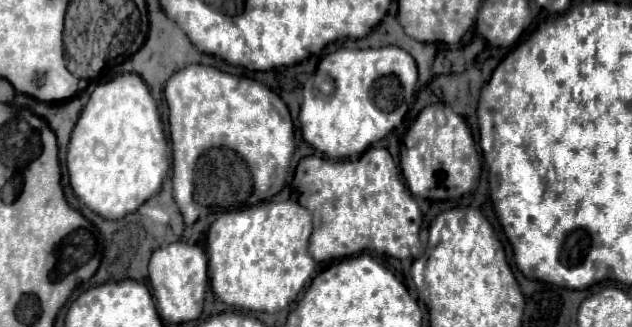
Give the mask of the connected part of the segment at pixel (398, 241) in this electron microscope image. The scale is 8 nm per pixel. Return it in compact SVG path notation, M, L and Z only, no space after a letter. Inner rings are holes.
M368 149L358 160L324 159L304 157L294 173L294 185L298 191L298 203L314 215L314 231L310 237L310 255L316 261L332 261L338 257L350 257L362 251L380 251L396 259L417 258L422 253L419 238L422 213L410 189L400 179L400 171L388 153L388 149Z

